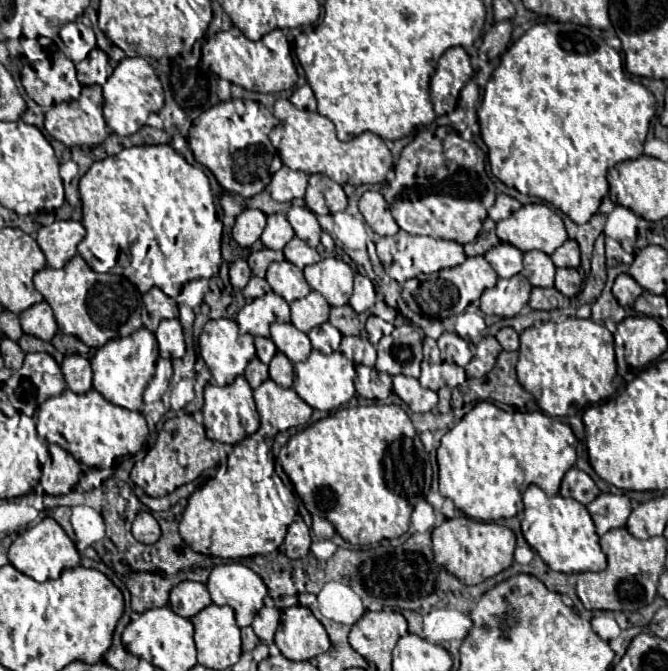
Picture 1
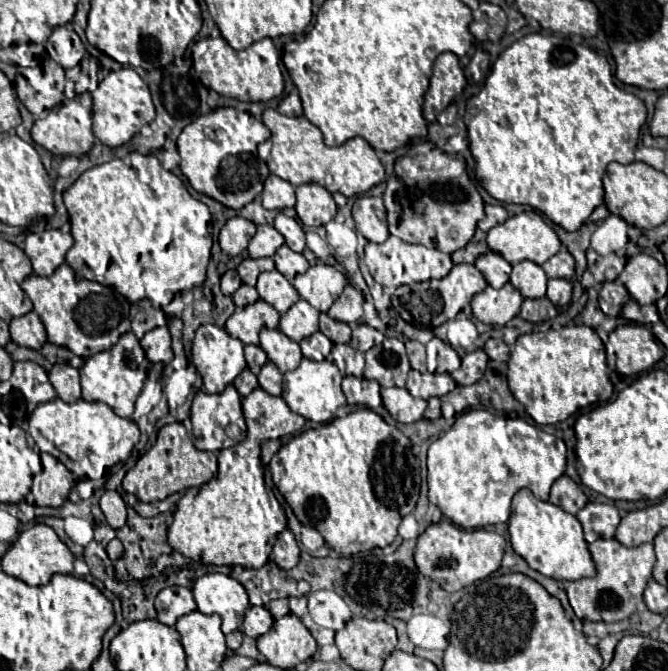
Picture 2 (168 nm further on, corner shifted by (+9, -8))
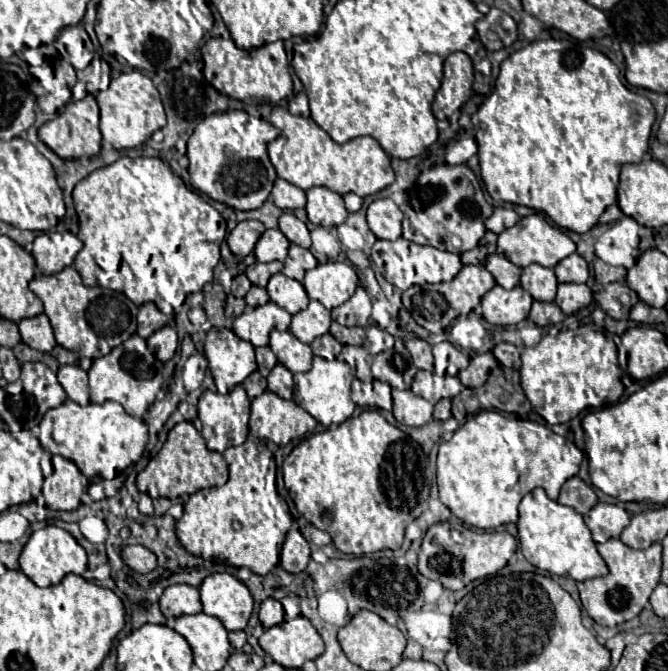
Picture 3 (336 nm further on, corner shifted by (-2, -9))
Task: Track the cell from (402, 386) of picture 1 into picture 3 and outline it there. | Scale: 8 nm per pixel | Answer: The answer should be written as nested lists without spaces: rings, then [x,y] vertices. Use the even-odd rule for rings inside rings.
[[[392,389],[392,399],[394,399],[392,413],[398,423],[420,427],[420,425],[426,425],[428,421],[432,421],[432,411],[434,411],[432,401],[426,401],[424,397],[414,395],[410,389],[406,389],[406,391]]]

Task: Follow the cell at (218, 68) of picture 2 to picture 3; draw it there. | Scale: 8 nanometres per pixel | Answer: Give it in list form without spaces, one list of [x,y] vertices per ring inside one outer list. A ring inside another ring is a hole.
[[[212,37],[202,47],[202,59],[204,59],[206,81],[212,83],[222,95],[228,95],[238,101],[252,101],[252,103],[278,103],[280,99],[292,97],[290,63],[282,40],[266,43],[258,49],[244,51],[238,49],[232,39]]]

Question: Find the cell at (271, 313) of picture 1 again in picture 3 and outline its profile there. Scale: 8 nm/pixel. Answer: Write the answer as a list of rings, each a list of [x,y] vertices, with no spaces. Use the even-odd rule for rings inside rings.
[[[268,301],[266,305],[244,311],[240,317],[236,317],[232,331],[240,339],[250,341],[254,347],[262,347],[262,345],[268,345],[268,335],[272,327],[278,331],[286,331],[290,325],[290,319],[292,315],[286,309]]]

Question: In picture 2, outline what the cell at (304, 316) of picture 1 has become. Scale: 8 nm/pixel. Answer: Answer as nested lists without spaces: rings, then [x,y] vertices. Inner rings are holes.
[[[299,300],[285,314],[281,314],[279,330],[295,342],[311,336],[319,330],[319,310],[315,310],[307,300]]]

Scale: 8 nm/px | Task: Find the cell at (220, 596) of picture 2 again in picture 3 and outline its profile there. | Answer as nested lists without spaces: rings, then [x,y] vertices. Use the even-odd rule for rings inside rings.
[[[230,573],[208,575],[200,585],[204,613],[220,619],[228,631],[240,631],[248,625],[254,609],[250,589]]]

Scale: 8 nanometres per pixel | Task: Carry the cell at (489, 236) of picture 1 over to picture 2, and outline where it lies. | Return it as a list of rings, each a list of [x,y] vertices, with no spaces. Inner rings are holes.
[[[477,230],[475,236],[471,238],[471,242],[463,248],[463,250],[457,250],[451,254],[452,262],[455,264],[463,264],[463,262],[475,262],[477,256],[485,254],[489,250],[487,242],[485,242],[485,232],[483,230]]]

